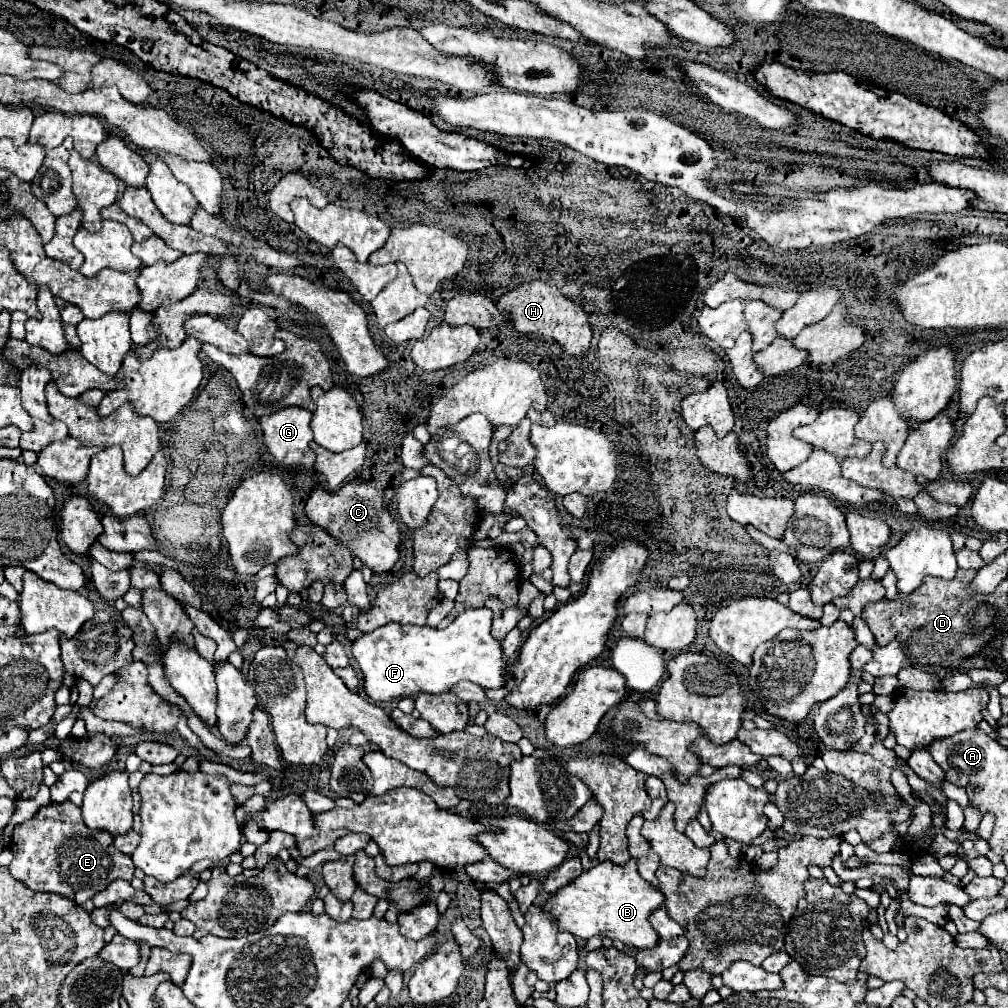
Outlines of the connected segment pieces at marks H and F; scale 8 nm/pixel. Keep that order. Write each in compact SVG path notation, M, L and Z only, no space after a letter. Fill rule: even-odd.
M532 280L528 284L522 284L516 290L506 292L498 300L496 306L498 306L500 312L504 312L504 314L508 314L512 318L512 324L514 324L516 332L546 336L546 338L554 340L556 344L560 344L574 358L584 356L588 346L590 346L592 326L590 326L588 314L578 304L564 298L556 290L556 286L552 286L552 284L546 284L542 280Z
M478 608L458 614L454 622L442 630L390 622L374 632L362 634L352 642L352 656L362 670L364 692L376 702L388 702L422 692L442 694L462 680L482 688L502 688L506 680L504 656L500 642L490 636L490 624L492 610Z

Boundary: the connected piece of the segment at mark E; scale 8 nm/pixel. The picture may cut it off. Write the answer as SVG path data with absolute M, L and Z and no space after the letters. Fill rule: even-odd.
M70 800L40 808L32 820L18 824L10 848L14 852L10 874L16 880L36 892L56 892L72 898L76 904L84 904L116 878L130 882L134 876L132 858L114 848L112 836L88 832L80 808Z

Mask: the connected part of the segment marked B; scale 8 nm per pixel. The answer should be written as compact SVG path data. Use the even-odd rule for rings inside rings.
M628 860L624 866L600 862L588 872L582 872L580 878L552 894L546 904L542 904L542 910L546 910L556 920L560 932L566 930L576 938L588 940L592 936L608 936L634 948L652 948L656 946L658 936L648 924L648 912L660 904L664 904L664 894L640 878L636 860Z

